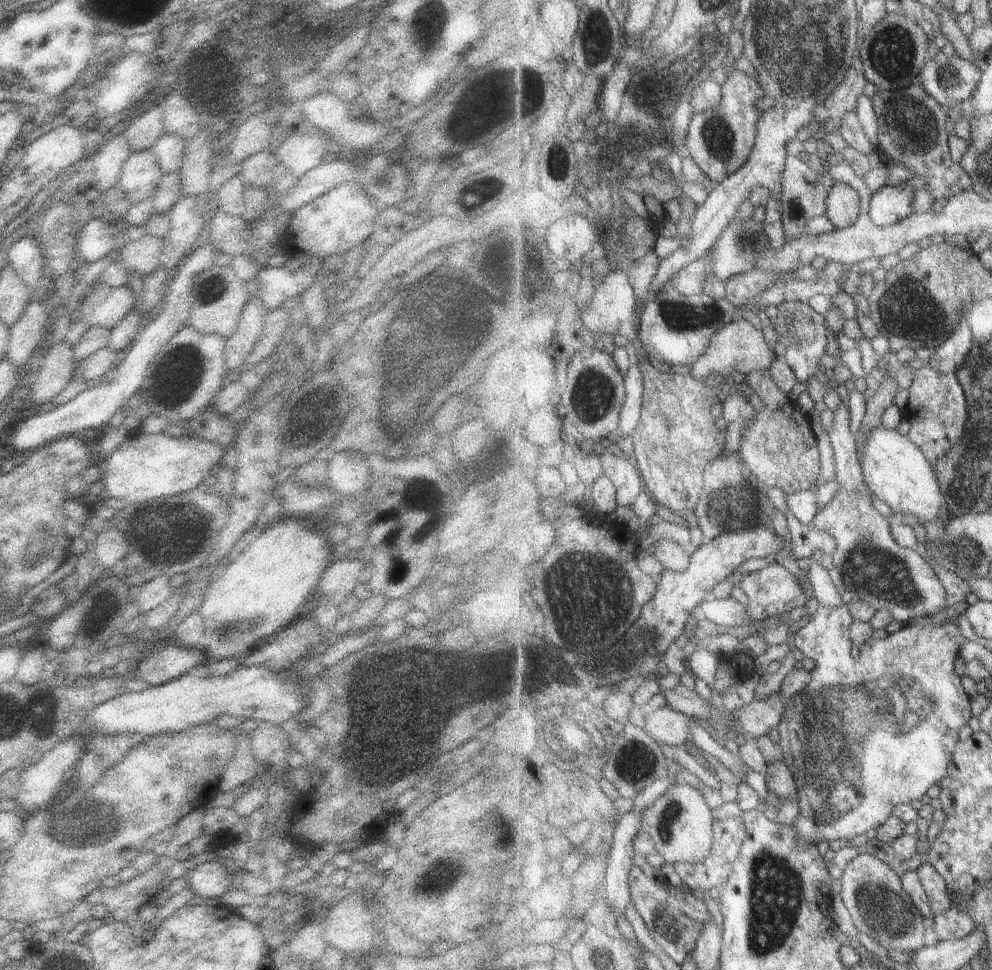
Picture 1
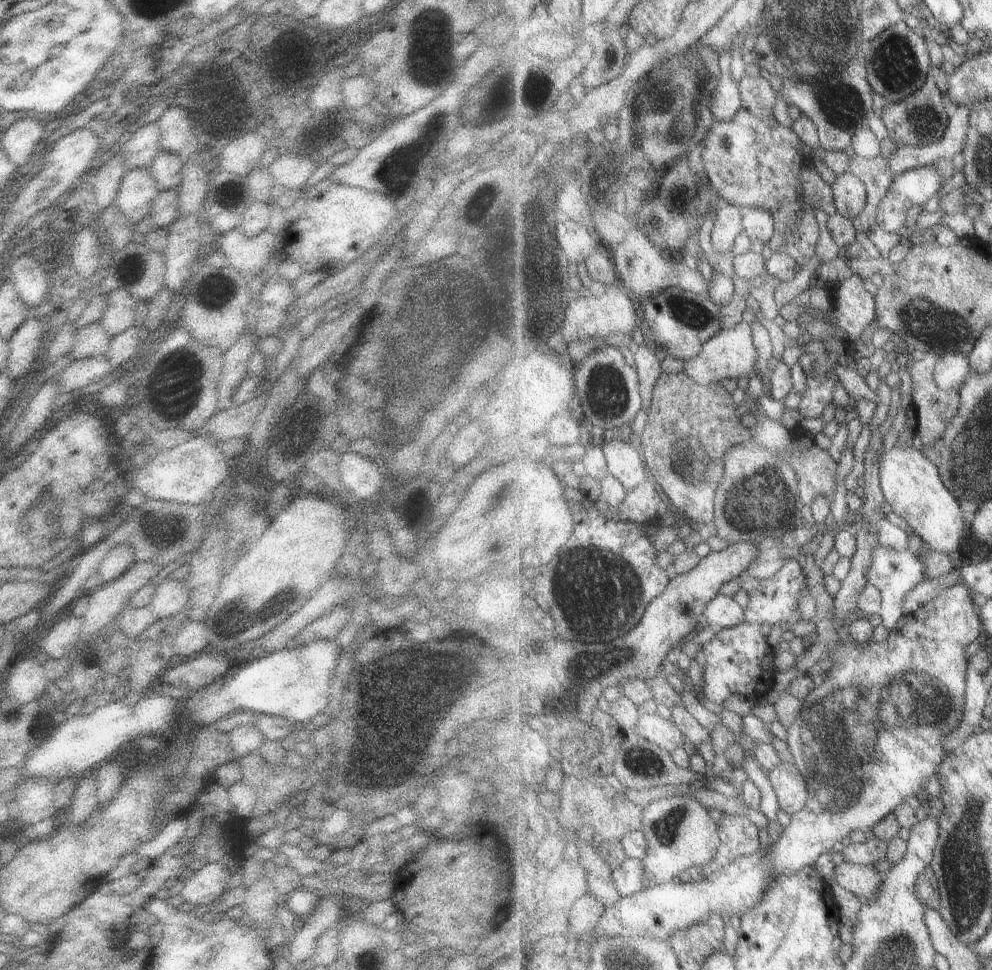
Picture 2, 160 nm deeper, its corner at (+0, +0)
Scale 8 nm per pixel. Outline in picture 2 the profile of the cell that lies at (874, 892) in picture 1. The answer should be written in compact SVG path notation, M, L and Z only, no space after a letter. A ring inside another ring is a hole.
M843 862L836 866L835 877L837 884L845 891L856 895L864 905L878 890L882 876L870 865Z

